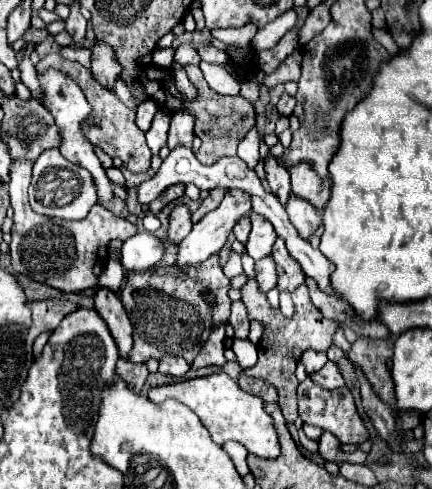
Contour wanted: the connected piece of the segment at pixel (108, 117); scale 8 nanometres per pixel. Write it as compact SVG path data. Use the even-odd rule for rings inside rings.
M49 54L45 56L43 60L39 60L39 64L35 66L37 68L37 74L41 74L43 70L47 72L49 68L55 68L55 70L61 70L63 74L71 76L79 88L83 90L89 106L91 106L91 116L89 120L83 122L83 134L87 136L87 140L93 144L93 146L99 146L103 152L107 152L111 158L113 156L119 156L123 160L123 164L131 170L131 172L145 172L149 168L149 160L151 160L151 150L145 142L145 134L135 126L135 112L131 108L127 108L113 90L107 90L103 88L91 74L89 68L81 66L79 62L71 62L71 60L65 60L61 58L61 54Z

